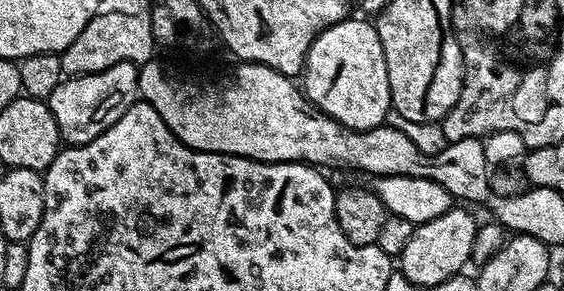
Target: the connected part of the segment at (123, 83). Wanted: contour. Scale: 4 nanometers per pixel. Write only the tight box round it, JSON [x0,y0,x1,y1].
[48,63,139,144]

